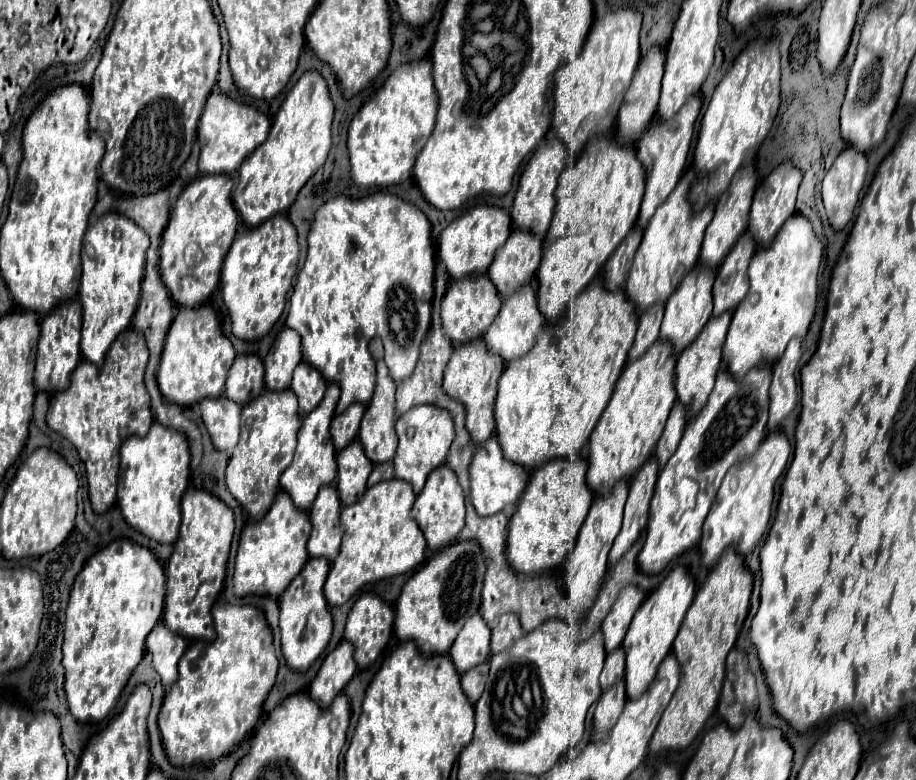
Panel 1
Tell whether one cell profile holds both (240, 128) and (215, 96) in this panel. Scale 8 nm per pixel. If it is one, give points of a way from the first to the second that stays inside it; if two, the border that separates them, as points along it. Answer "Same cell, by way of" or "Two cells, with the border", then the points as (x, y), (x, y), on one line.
Same cell, by way of (222, 125)

